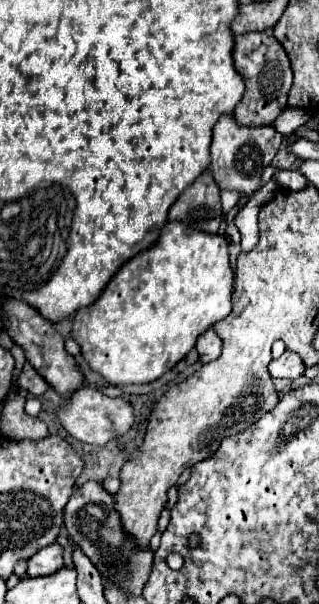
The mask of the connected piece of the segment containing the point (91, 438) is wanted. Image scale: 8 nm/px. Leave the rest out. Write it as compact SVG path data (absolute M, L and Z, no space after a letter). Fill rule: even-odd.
M87 385L83 389L79 389L77 393L73 393L69 403L65 407L61 407L57 415L69 435L73 435L75 439L79 439L83 443L97 445L97 447L107 445L111 439L123 437L135 425L135 413L133 413L133 407L129 401L125 401L121 397L111 399L105 393L101 393L99 389L87 387Z

